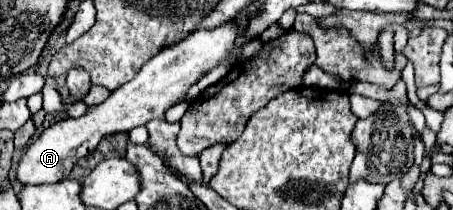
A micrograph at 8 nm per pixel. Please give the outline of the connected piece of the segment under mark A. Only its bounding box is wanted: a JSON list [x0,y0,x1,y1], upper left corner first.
[16,19,240,185]

